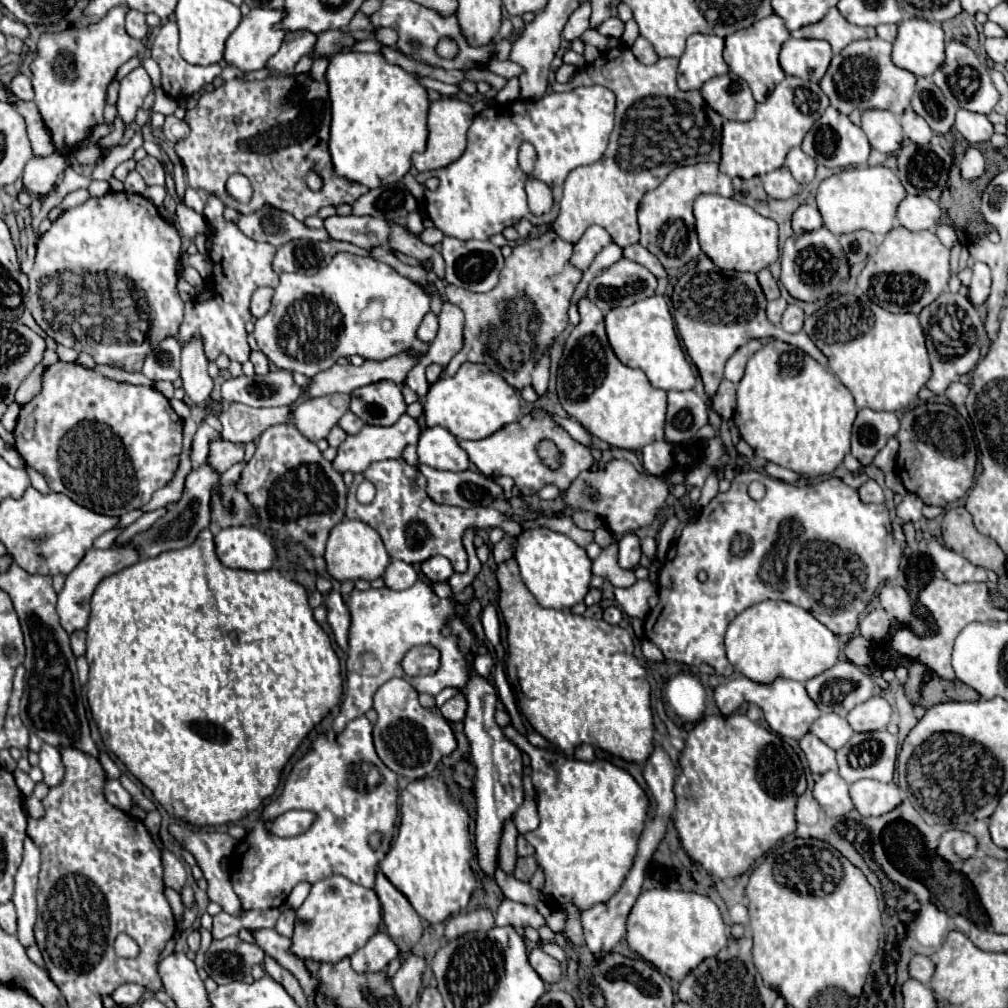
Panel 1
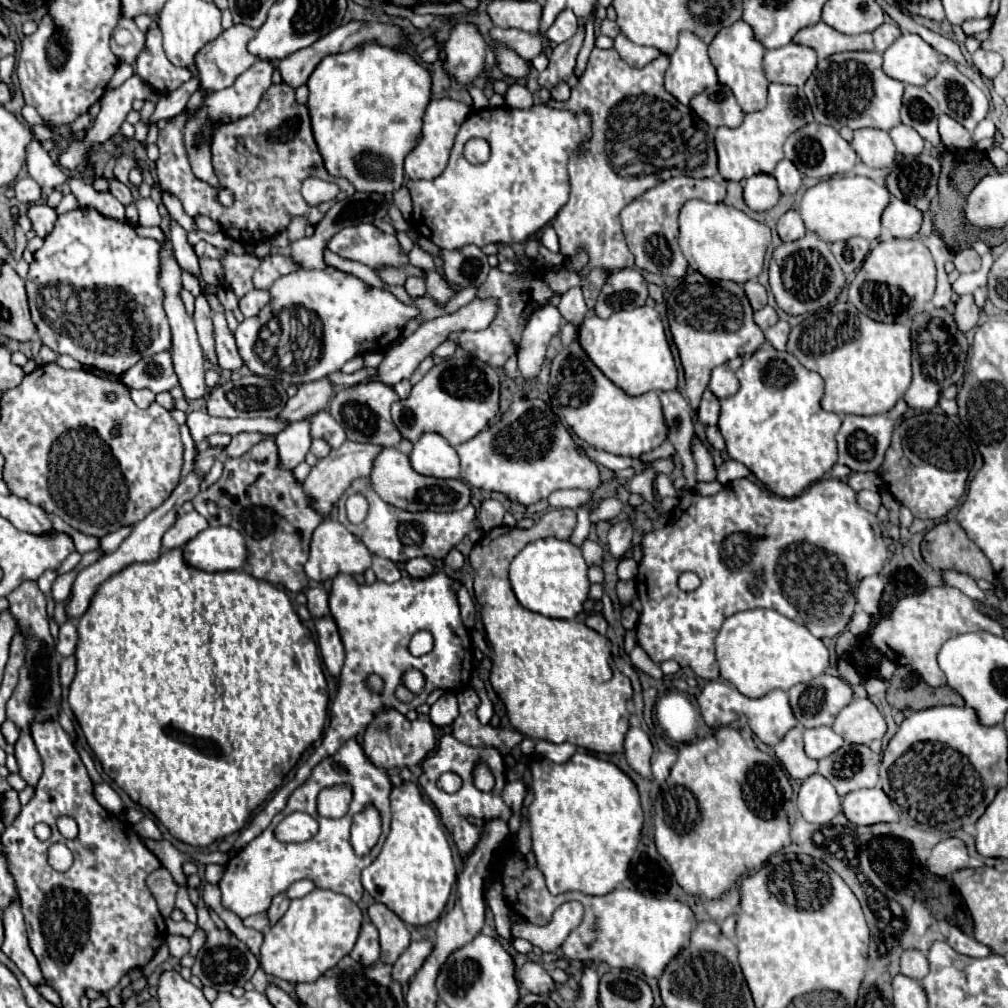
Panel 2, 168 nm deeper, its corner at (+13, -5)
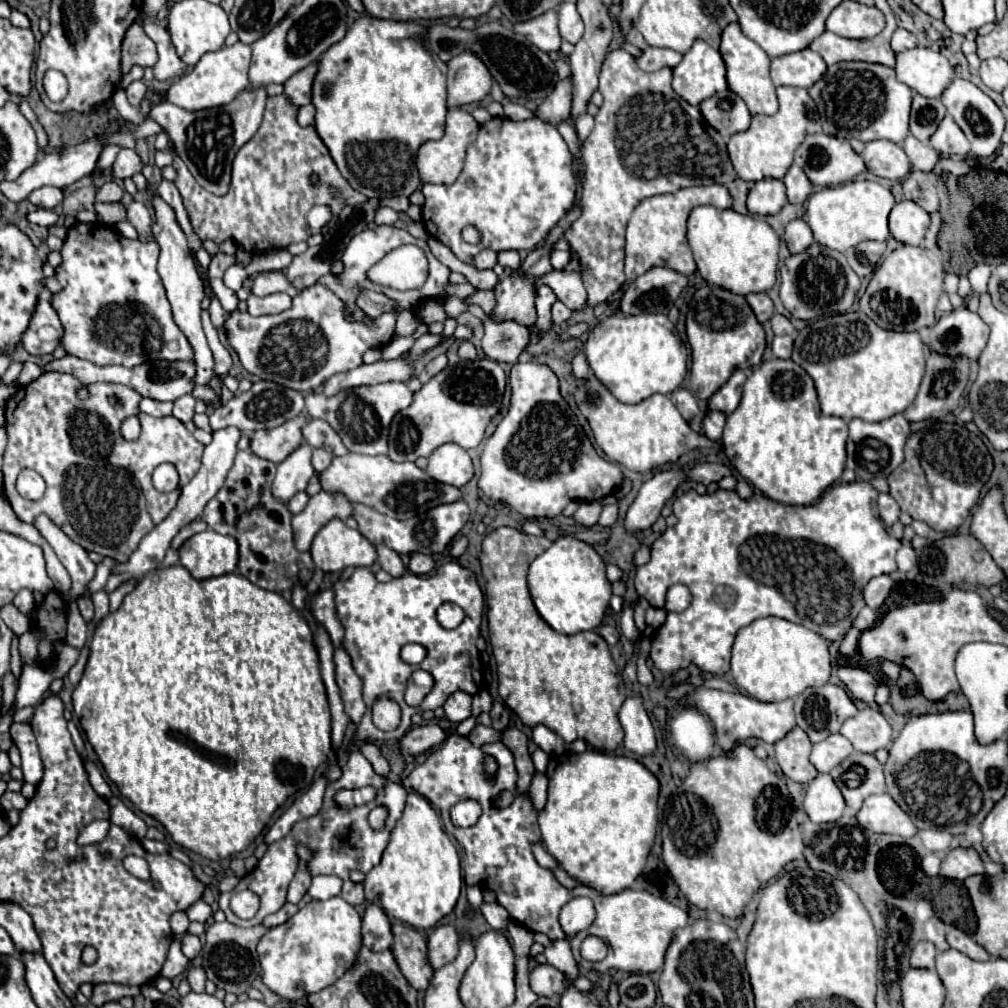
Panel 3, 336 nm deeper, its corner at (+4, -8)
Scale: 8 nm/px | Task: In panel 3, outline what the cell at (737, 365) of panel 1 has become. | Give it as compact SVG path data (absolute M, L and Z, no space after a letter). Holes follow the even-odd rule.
M736 369L732 373L732 377L710 397L710 403L708 403L710 409L716 409L716 411L730 415L740 403L744 381L746 381L746 373L742 369Z

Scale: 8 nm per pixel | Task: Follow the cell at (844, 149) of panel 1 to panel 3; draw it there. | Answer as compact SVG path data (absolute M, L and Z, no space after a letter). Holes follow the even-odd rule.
M826 133L808 135L802 141L802 145L796 149L794 163L804 169L806 177L814 185L822 185L822 187L826 187L826 185L840 185L840 183L850 181L856 175L860 175L860 173L866 171L864 159L850 147L848 139L838 139L838 137L832 137L832 135L826 135Z

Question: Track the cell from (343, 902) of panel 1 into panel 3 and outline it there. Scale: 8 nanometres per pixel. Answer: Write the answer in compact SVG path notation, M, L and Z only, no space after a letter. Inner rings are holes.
M330 897L326 901L310 901L306 907L302 907L294 917L290 917L286 923L266 931L266 935L258 943L258 957L262 965L262 981L278 993L282 999L298 1001L304 999L310 993L322 991L324 987L338 981L354 963L360 947L362 947L362 933L360 933L360 915L358 911L346 903L342 897Z

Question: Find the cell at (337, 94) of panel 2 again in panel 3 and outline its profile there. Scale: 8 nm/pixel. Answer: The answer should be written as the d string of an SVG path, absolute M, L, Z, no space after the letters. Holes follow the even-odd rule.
M360 17L346 33L346 37L338 43L334 43L318 61L318 73L312 85L312 103L316 107L316 131L320 135L320 139L324 141L324 145L328 147L336 167L340 169L340 173L344 175L344 179L360 193L364 193L366 197L378 197L378 199L388 199L388 197L396 197L396 195L404 195L410 197L418 187L420 187L420 179L418 179L418 171L416 171L416 151L422 143L430 141L430 139L440 139L444 135L444 119L446 119L446 63L442 63L440 59L434 57L434 53L424 45L422 41L422 33L424 27L416 25L416 23L402 23L402 21L386 21L386 19L376 19L376 17Z

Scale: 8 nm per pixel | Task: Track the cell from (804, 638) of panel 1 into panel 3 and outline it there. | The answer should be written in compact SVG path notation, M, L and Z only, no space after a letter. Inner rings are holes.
M762 617L742 627L732 645L732 679L758 701L794 699L808 687L822 687L830 679L828 641L818 633L780 619Z

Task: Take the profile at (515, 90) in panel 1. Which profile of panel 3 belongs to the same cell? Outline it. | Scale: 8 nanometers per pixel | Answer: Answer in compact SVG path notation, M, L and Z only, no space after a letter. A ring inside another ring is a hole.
M504 101L504 115L508 119L514 119L514 121L522 121L522 119L530 119L534 113L526 107L522 107L520 103L514 103L514 101Z

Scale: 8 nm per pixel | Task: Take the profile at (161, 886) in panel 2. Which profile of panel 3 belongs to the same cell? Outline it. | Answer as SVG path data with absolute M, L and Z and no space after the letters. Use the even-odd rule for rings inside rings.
M176 911L176 913L170 917L170 927L172 927L174 933L186 933L188 925L190 925L190 921L188 921L188 917L186 917L184 911Z

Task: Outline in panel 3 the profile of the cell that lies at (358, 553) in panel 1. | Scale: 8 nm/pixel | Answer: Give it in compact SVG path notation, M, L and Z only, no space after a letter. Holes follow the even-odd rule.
M332 519L318 531L310 553L314 567L324 573L336 573L346 567L370 567L376 561L374 545L340 519Z

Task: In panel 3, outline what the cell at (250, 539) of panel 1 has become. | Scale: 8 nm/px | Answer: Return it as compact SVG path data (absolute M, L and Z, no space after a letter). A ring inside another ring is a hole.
M206 529L182 543L180 563L192 573L194 579L234 573L238 567L238 543L230 535Z

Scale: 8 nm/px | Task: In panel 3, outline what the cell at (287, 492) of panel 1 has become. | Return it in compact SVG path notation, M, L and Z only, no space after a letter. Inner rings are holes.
M238 451L236 461L216 497L204 509L204 521L222 535L232 535L240 547L238 573L254 585L268 591L284 591L296 585L304 587L314 577L310 551L298 551L292 539L292 513L286 503L274 499L270 487L276 475L276 465L268 459L258 459L252 451Z

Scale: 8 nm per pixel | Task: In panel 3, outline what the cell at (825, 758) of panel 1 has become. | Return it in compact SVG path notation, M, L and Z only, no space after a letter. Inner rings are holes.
M796 727L776 743L776 761L782 767L784 775L790 777L792 781L810 783L818 775L816 767L808 759L810 751L812 751L812 743L806 731Z

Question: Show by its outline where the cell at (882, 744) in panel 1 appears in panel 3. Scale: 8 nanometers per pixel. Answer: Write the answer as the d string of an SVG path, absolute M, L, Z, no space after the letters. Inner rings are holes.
M852 753L838 767L834 767L830 775L842 791L846 805L854 811L860 809L868 795L886 791L884 769L870 753Z

